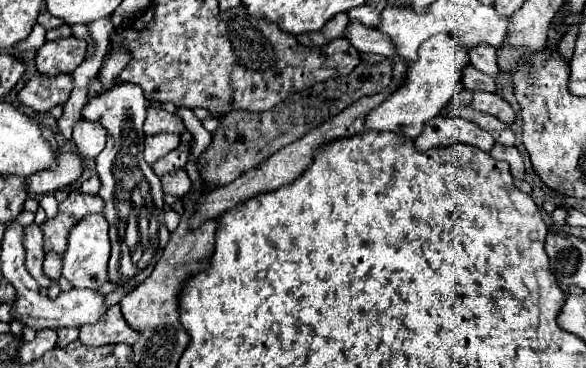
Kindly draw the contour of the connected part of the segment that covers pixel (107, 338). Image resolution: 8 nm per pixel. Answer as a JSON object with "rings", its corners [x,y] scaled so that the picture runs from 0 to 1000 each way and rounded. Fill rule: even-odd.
{"rings":[[[205,829],[184,840],[184,851],[164,883],[137,889],[137,927],[147,943],[167,943],[184,932],[218,932],[229,938],[239,921],[239,905],[225,894],[205,845]]]}

